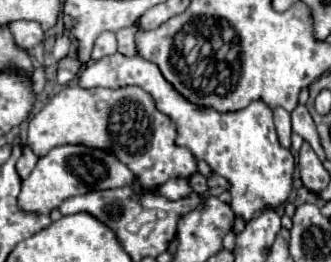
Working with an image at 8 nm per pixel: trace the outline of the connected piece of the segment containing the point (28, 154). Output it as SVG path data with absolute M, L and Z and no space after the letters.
M24 147L24 149L22 149L22 157L20 157L18 163L16 163L16 171L18 171L20 179L26 179L26 177L32 173L36 161L38 161L38 157L32 153L32 149L30 149L30 147Z

